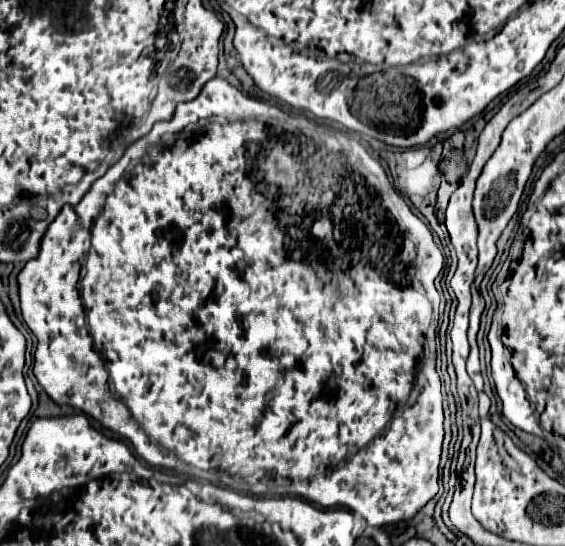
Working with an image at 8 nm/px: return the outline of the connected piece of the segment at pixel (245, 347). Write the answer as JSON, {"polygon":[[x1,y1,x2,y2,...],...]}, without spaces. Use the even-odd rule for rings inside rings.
{"polygon":[[217,77,207,82,207,85,201,89,201,95,195,101,181,103,177,107,177,113,173,115,171,121,159,123,147,137,139,139,131,144,131,147,125,151,121,159,101,177,93,183,91,191,81,199,77,207,63,207,57,219,51,223,47,229,47,235,43,237,39,257,35,261,29,261,23,271,19,273,19,295,21,295,21,313,27,323,27,327,33,331,37,337,37,349,34,353,33,375,37,377,38,384,45,389,45,393,57,403,57,405,69,405,79,411,83,411,87,417,99,421,105,429,111,429,113,433,119,433,121,437,127,437,135,451,153,467,167,467,183,475,193,475,211,483,221,483,243,493,253,493,253,495,293,495,293,497,303,497,311,503,317,503,321,507,349,507,351,511,359,513,367,523,381,527,397,521,407,521,411,519,429,499,437,495,439,489,439,457,441,457,441,441,443,441,443,397,441,397,441,381,439,377,425,375,425,363,436,364,436,331,439,319,439,305,441,296,435,287,435,279,439,276,445,267,445,257,442,249,435,245,432,230,423,223,416,215,413,214,410,207,405,203,405,209,401,207,401,197,393,189,391,181,381,163,367,153,363,147,363,138,368,138,365,133,349,131,337,121,329,119,319,119,309,111,293,109,289,103,281,101,279,97,275,98,275,103,264,101,258,97,251,96,243,91,229,85,227,81,222,81],[253,142,253,157,249,157,249,143],[257,185,265,187,265,195,257,189],[95,207,101,207,101,217,95,221],[281,211,289,211,289,231,281,229,279,225,279,215],[83,265,87,267,87,275,81,277]]}

